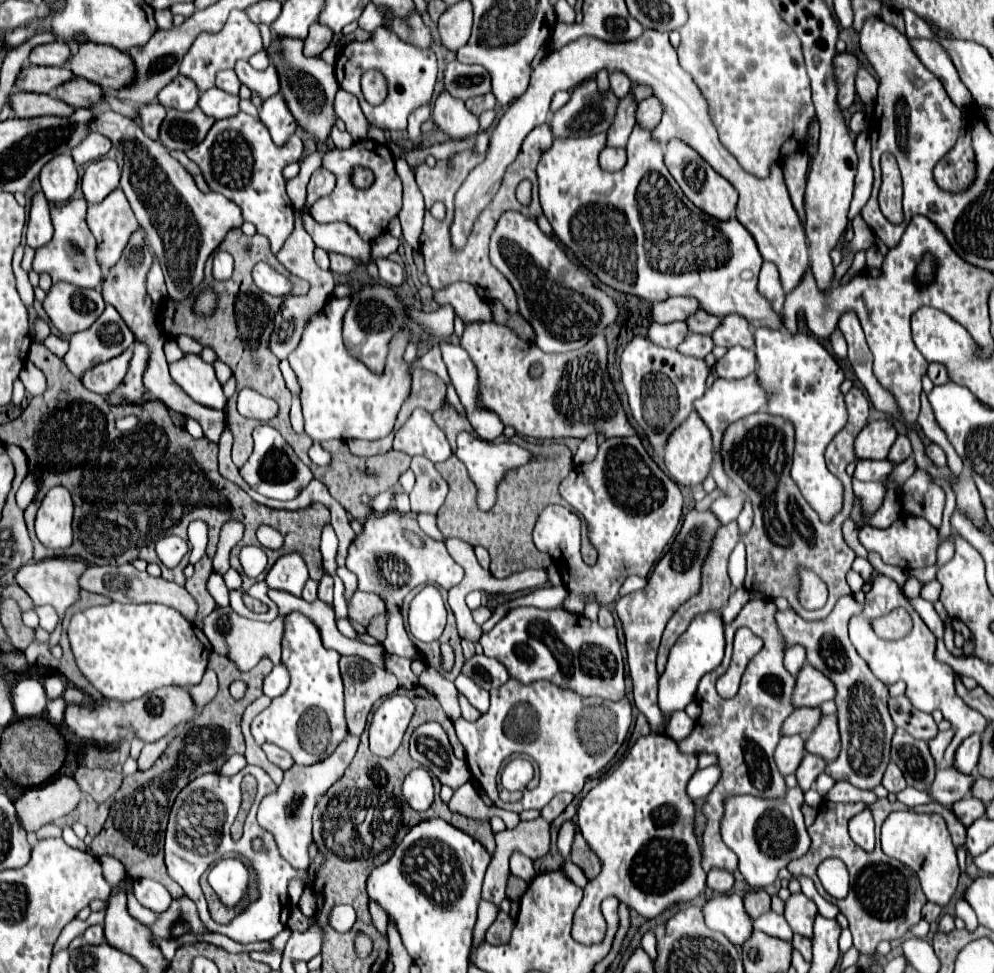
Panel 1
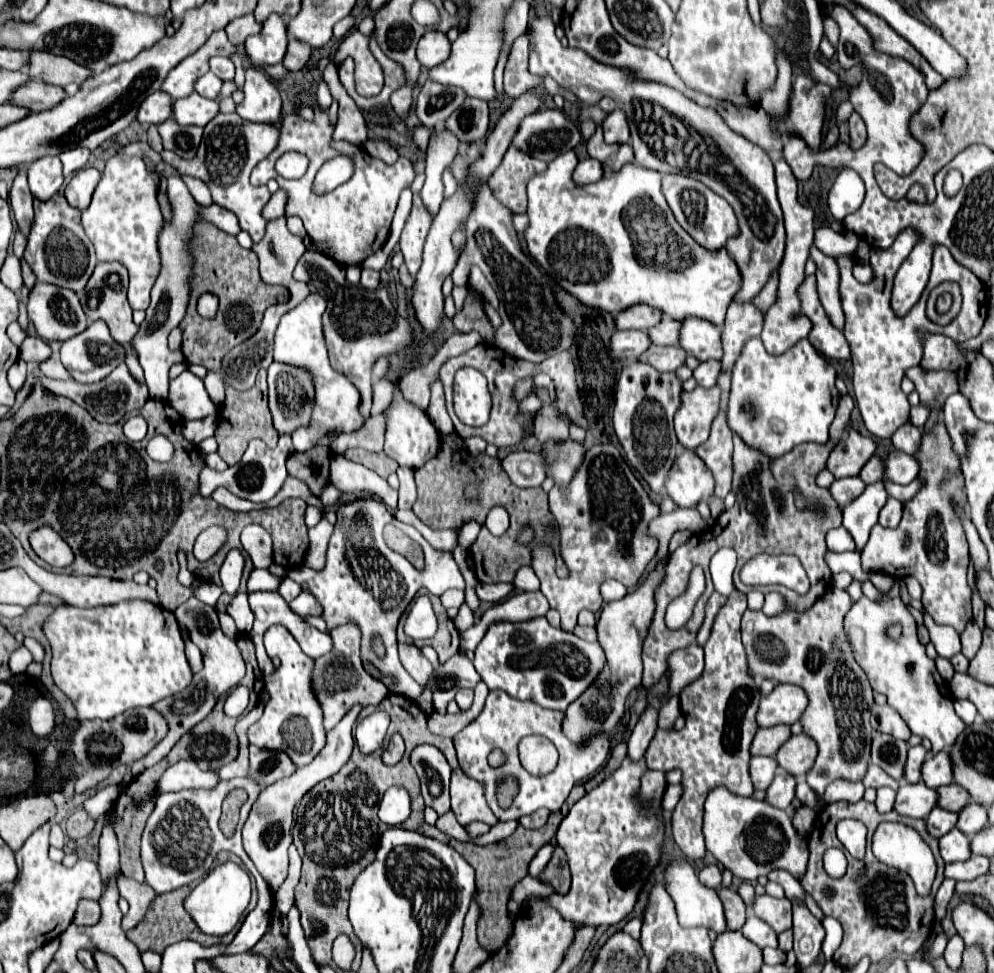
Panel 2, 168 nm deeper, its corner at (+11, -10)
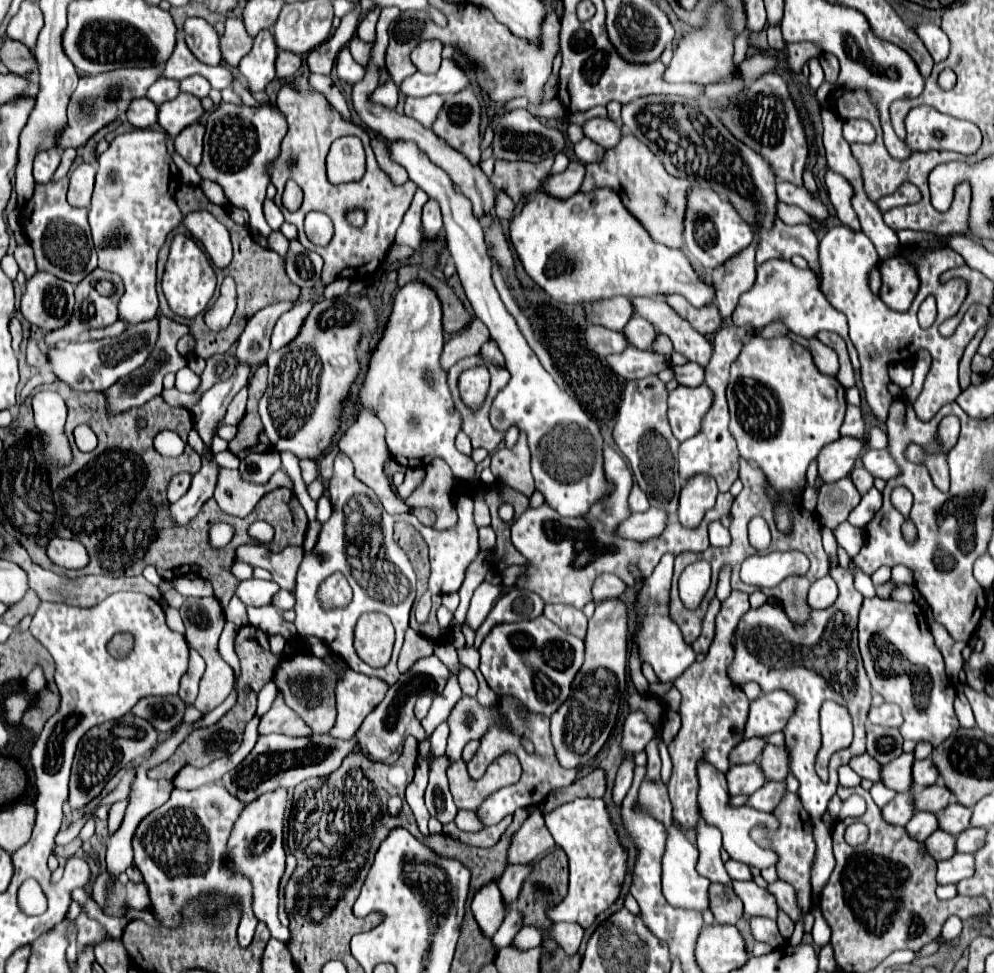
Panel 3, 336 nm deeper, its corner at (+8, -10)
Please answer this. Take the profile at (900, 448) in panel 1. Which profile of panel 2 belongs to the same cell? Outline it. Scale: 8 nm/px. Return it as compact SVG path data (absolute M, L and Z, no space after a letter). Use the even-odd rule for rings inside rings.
M872 456L870 462L860 470L860 478L866 484L878 482L878 480L882 480L882 476L884 476L884 460L880 456Z

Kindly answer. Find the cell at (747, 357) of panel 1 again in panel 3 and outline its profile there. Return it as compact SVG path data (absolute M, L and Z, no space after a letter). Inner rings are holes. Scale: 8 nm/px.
M687 362L683 366L673 366L671 364L671 370L675 374L675 380L681 386L701 386L703 384L703 368L695 362Z

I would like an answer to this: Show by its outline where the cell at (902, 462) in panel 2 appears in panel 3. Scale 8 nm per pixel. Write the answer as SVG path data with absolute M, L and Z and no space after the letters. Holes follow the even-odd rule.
M867 450L861 456L861 466L877 478L889 480L899 476L899 468L887 450Z

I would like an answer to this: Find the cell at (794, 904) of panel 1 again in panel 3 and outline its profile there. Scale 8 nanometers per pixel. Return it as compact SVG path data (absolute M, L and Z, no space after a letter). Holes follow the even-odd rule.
M733 882L735 894L743 902L743 910L749 916L767 916L777 918L777 902L765 888L759 888L755 882Z

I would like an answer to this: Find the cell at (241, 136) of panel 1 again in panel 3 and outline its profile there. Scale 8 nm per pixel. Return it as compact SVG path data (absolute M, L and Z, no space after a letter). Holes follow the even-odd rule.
M221 102L207 118L205 124L205 148L203 148L203 162L197 166L201 178L213 180L223 186L227 200L249 212L249 226L255 228L259 234L269 236L273 230L265 222L263 216L263 202L265 190L269 186L267 168L277 160L281 150L281 140L287 134L287 122L283 112L273 106L245 106L245 104L229 104Z

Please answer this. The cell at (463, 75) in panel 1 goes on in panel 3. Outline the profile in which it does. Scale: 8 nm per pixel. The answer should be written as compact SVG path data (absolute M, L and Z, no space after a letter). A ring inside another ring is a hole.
M437 94L425 98L407 98L405 100L405 114L415 118L421 126L431 126L443 106L443 98Z

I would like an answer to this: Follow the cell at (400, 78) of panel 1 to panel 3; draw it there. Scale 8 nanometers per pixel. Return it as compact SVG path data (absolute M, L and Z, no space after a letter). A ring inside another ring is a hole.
M353 36L353 40L349 42L351 54L353 54L355 60L357 60L359 64L363 64L363 66L367 66L367 62L369 62L369 52L371 52L371 48L373 48L373 44L367 44L367 42L363 42L363 40L357 38L357 36Z

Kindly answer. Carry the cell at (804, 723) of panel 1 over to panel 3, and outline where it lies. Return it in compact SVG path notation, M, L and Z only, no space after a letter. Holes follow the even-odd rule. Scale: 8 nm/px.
M759 738L743 740L743 742L739 742L739 746L735 746L731 750L729 762L731 764L751 764L751 762L757 762L763 746L765 746L765 740L759 740Z

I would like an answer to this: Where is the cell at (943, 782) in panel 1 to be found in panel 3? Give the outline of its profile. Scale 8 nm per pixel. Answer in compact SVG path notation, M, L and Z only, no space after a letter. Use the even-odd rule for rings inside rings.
M897 794L887 806L881 808L883 820L891 822L893 826L905 826L907 820L913 816L913 800L909 794Z

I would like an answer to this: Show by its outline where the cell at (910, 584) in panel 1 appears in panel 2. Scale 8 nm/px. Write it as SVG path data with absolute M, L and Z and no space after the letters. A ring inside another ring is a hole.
M874 572L872 578L870 578L870 582L872 582L880 592L888 592L888 590L892 588L892 584L894 584L894 580L892 580L888 574L880 574L880 572Z

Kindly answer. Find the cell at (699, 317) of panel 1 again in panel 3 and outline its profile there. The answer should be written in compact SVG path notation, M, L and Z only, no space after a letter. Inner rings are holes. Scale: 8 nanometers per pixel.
M633 316L627 322L627 326L623 328L623 336L627 338L627 342L631 342L631 346L635 346L639 350L647 350L651 346L653 338L657 336L657 332L647 320L643 320L639 316Z

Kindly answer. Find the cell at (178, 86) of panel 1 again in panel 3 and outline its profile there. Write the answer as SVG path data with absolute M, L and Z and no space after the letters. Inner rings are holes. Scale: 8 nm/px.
M135 98L127 108L127 120L135 128L151 128L157 118L157 106L147 98Z

